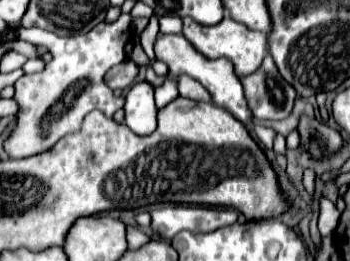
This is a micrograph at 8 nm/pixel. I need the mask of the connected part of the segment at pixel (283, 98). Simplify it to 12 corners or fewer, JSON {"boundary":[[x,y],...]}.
{"boundary":[[271,55],[241,77],[255,119],[285,119],[295,89]]}

